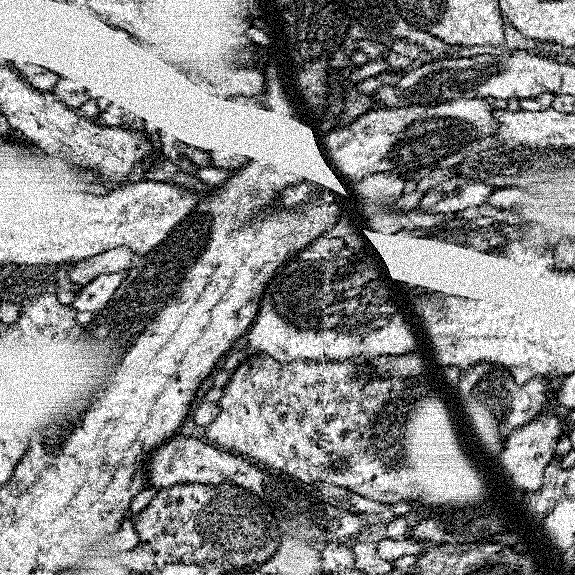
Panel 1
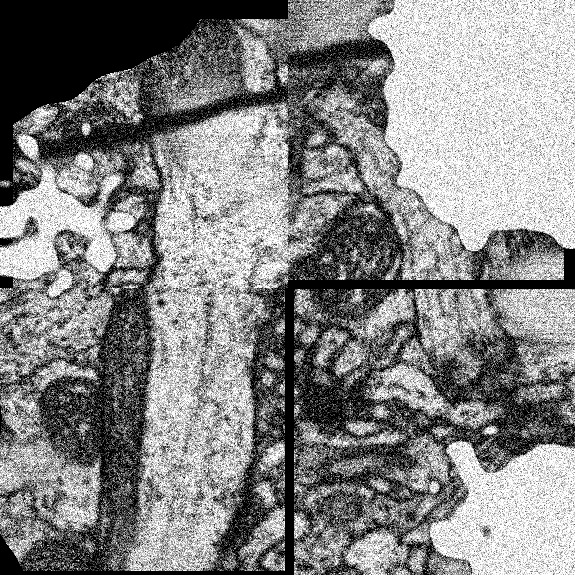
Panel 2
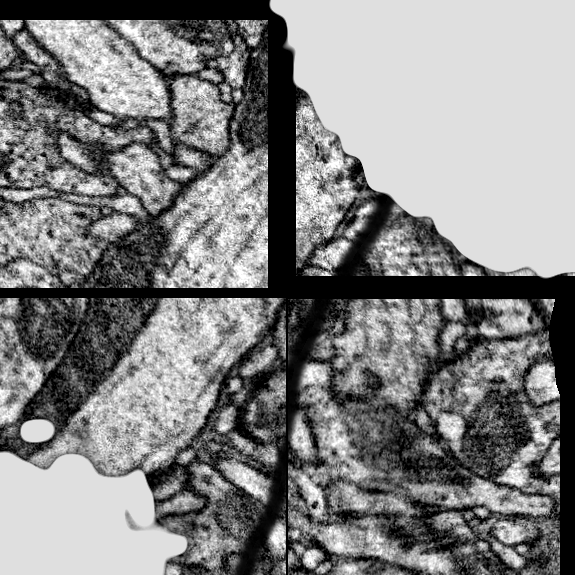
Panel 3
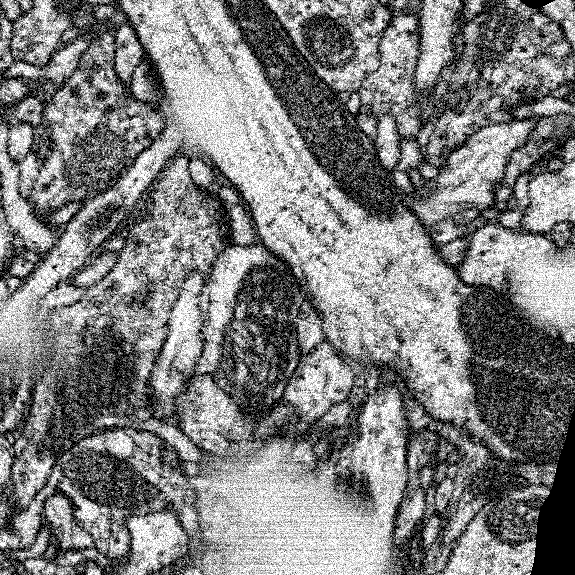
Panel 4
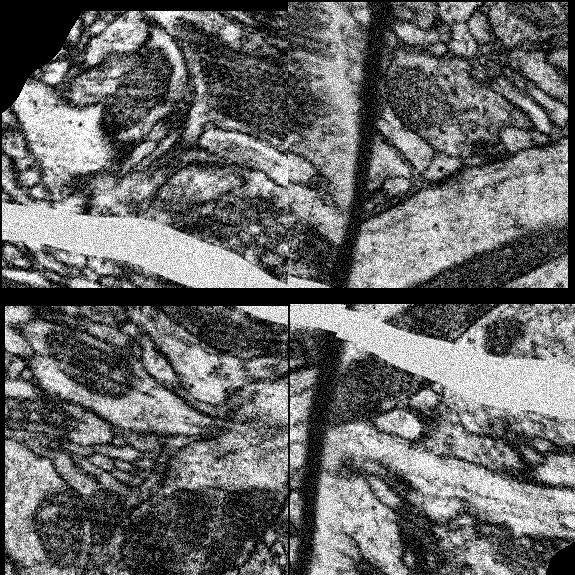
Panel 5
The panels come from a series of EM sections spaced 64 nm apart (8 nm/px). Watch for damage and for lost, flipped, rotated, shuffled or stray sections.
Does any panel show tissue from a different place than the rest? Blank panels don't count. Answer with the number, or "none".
none

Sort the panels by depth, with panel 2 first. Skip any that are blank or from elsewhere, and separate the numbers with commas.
2, 3, 4, 5, 1

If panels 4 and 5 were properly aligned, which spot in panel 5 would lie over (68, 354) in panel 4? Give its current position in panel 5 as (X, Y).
(287, 77)

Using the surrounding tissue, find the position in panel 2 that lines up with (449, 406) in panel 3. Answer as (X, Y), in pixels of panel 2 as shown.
(489, 272)

